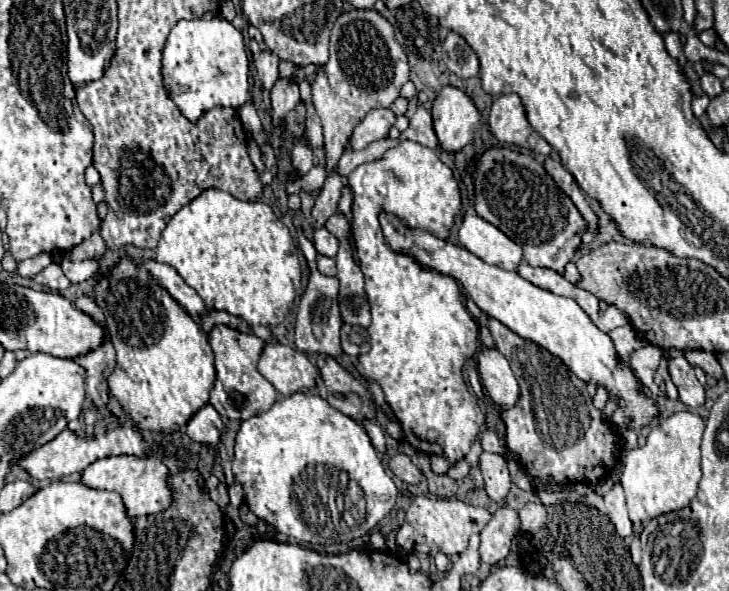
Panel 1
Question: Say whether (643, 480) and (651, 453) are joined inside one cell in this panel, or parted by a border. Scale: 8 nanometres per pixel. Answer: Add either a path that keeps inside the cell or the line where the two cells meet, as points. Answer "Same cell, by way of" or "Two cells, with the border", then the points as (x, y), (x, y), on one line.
Same cell, by way of (644, 466)

